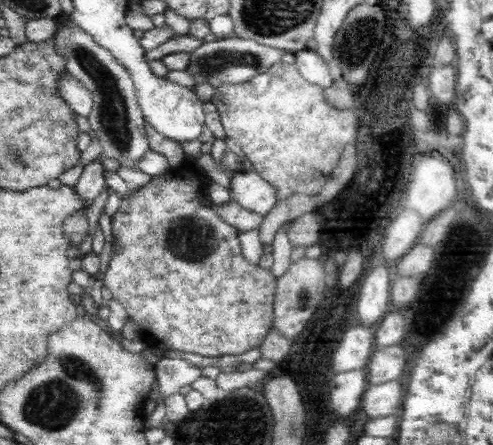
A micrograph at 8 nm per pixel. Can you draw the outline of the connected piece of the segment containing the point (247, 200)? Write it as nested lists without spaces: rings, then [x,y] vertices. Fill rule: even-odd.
[[[255,170],[235,171],[230,185],[232,201],[261,216],[267,216],[278,202],[277,189]]]

